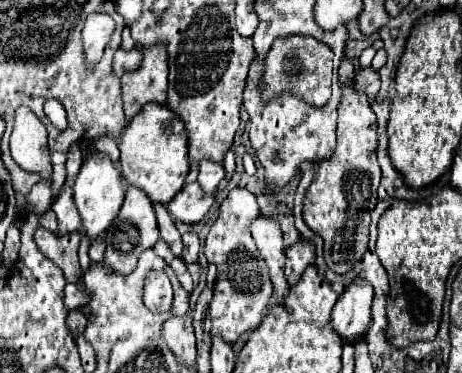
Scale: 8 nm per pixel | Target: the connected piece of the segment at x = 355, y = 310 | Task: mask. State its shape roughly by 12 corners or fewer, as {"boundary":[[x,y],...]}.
{"boundary":[[353,280],[331,322],[345,342],[363,338],[371,322],[373,286]]}

